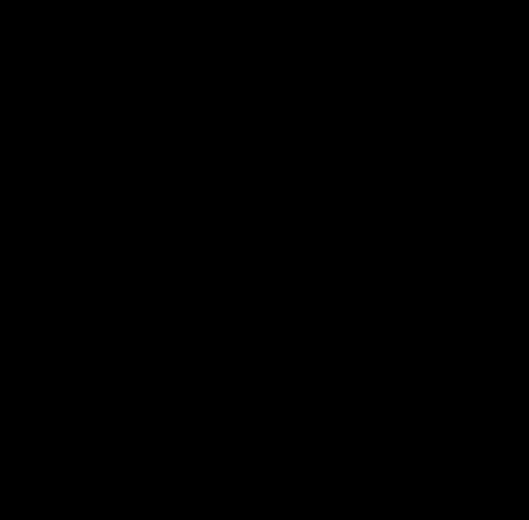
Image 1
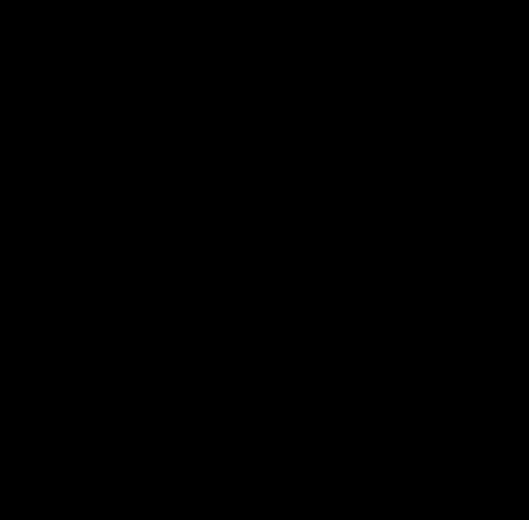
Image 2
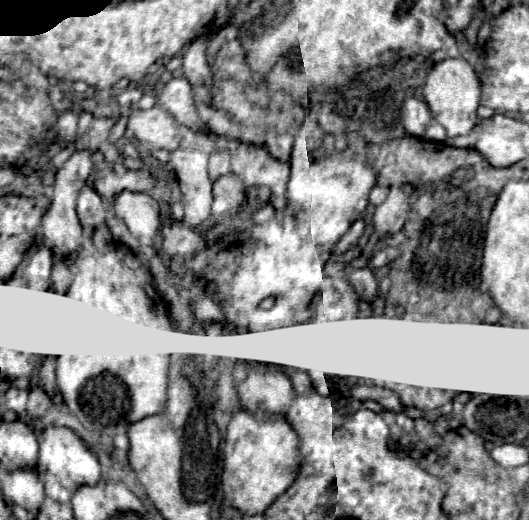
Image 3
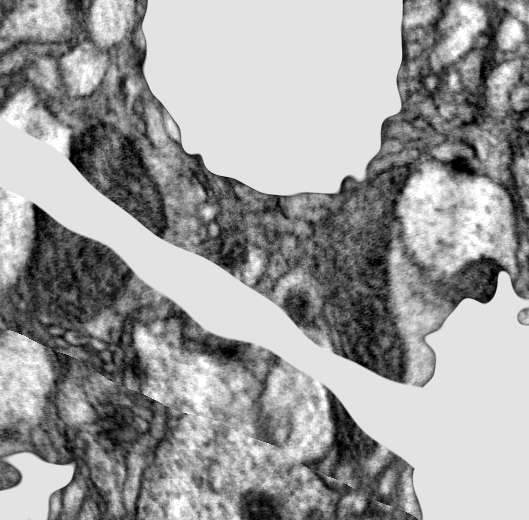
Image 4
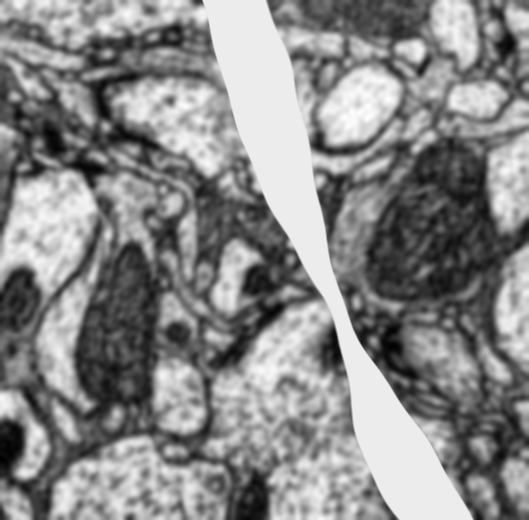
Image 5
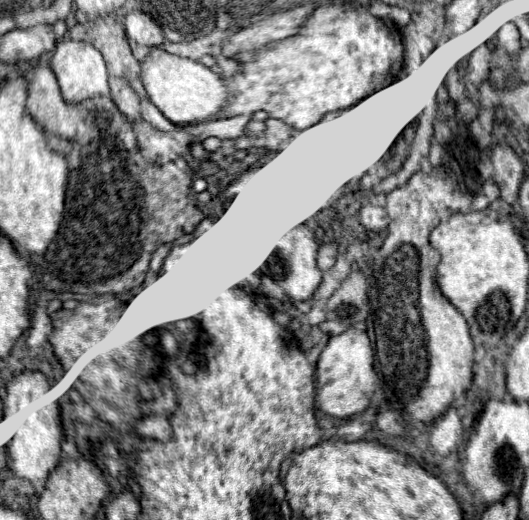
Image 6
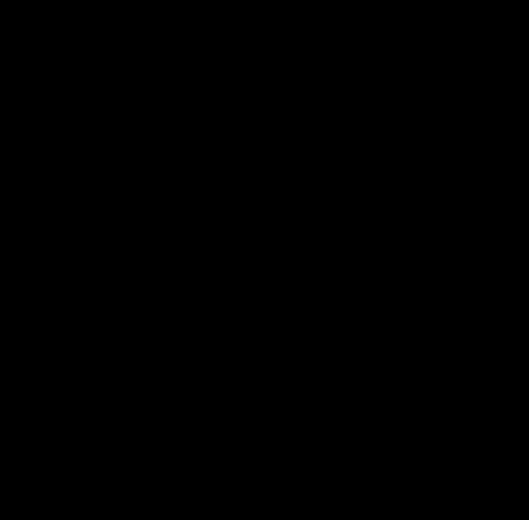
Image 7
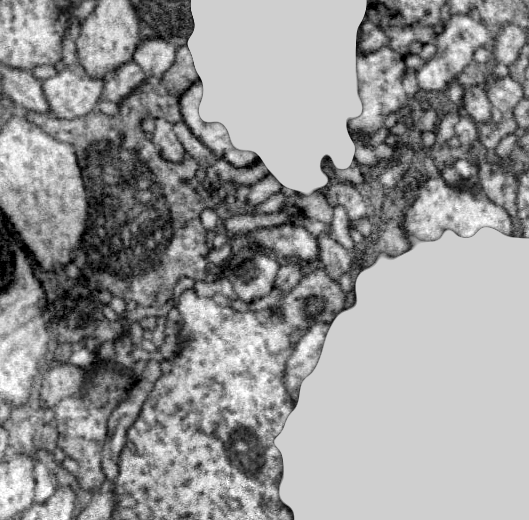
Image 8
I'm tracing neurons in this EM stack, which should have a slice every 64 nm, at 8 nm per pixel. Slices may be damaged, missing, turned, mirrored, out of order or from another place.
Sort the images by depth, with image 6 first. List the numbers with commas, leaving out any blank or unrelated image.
6, 5, 4, 8, 3

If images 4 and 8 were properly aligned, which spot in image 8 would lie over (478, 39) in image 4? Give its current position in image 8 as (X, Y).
(480, 52)

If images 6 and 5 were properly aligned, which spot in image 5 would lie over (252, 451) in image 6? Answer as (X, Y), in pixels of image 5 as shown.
(265, 449)

